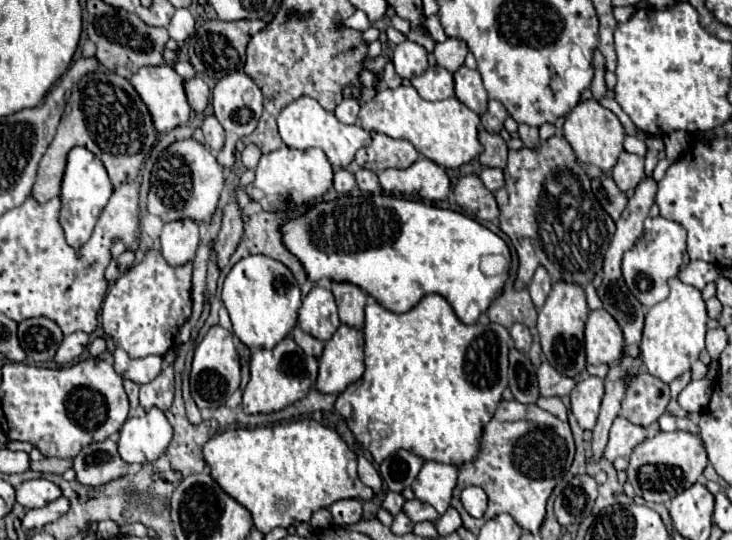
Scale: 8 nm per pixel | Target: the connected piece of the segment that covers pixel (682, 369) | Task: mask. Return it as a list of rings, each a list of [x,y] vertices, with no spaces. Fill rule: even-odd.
[[[672,277],[668,283],[670,295],[646,311],[646,325],[640,345],[642,369],[646,369],[650,375],[656,375],[664,383],[670,383],[690,371],[692,363],[704,349],[704,335],[708,323],[702,293],[696,287],[682,283],[678,277]]]

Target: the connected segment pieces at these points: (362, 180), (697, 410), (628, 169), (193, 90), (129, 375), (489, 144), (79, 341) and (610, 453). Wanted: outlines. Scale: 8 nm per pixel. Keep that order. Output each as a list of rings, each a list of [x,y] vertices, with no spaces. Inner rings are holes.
[[[360,169],[356,173],[356,183],[362,191],[368,191],[368,193],[378,193],[380,191],[380,183],[378,183],[376,173],[372,173],[368,169]]]
[[[708,379],[690,381],[678,395],[678,403],[682,409],[686,409],[692,415],[700,415],[712,397],[712,383]]]
[[[622,151],[618,163],[612,169],[612,177],[622,191],[634,189],[644,179],[644,157]]]
[[[194,77],[194,79],[186,81],[186,97],[188,97],[190,107],[196,113],[202,113],[210,101],[210,89],[200,77]]]
[[[124,349],[114,351],[114,369],[124,379],[130,379],[138,385],[150,383],[162,371],[162,357],[148,355],[144,359],[130,359]]]
[[[484,127],[478,129],[478,139],[484,145],[484,151],[480,153],[478,161],[484,167],[504,169],[506,167],[506,155],[508,155],[508,147],[506,147],[504,139],[500,135],[494,135],[494,133],[484,131]]]
[[[76,331],[76,333],[72,333],[72,335],[66,335],[64,341],[60,343],[58,351],[56,351],[54,361],[56,361],[58,365],[72,363],[74,359],[78,359],[78,357],[82,355],[82,351],[86,349],[88,341],[90,341],[90,337],[88,337],[88,333],[84,333],[84,331]]]
[[[616,417],[610,427],[610,439],[604,447],[604,459],[614,461],[616,457],[630,457],[632,449],[646,439],[646,429],[628,423],[624,417]]]

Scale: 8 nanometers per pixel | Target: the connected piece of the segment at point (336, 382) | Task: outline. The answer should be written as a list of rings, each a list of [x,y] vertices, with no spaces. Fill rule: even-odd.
[[[340,325],[324,345],[316,389],[322,393],[342,393],[364,373],[364,331]]]

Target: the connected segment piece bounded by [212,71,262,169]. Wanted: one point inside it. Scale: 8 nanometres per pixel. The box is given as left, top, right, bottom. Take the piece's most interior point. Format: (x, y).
(237, 101)

